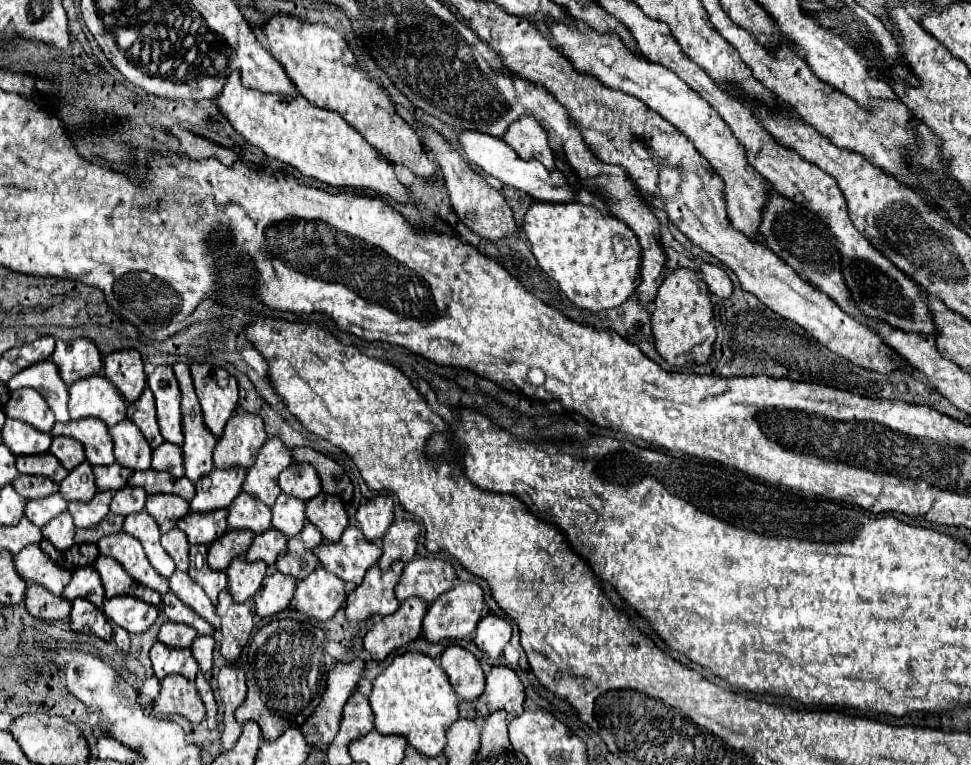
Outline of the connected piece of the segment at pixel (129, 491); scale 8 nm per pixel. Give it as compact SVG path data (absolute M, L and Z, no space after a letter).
M126 485L114 493L114 499L110 503L110 511L126 517L130 513L142 511L144 503L146 503L146 491Z

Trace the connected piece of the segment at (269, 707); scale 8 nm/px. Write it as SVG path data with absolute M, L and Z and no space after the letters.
M276 619L264 625L248 647L248 695L236 709L240 725L254 721L262 729L264 741L274 741L290 725L302 725L318 707L326 691L326 677L336 663L326 651L326 637L320 627L292 619Z

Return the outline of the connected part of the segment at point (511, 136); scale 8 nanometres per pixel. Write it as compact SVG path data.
M520 117L502 137L522 159L538 159L546 169L554 169L554 153L548 145L548 133L534 117Z

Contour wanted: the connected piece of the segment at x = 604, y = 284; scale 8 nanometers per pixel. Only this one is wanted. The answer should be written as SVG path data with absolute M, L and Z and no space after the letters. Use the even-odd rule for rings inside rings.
M578 201L570 203L534 203L524 217L524 235L530 241L532 253L542 267L542 271L552 277L566 297L580 309L586 311L606 311L622 305L640 285L640 245L628 225L608 211L598 207L588 207Z

